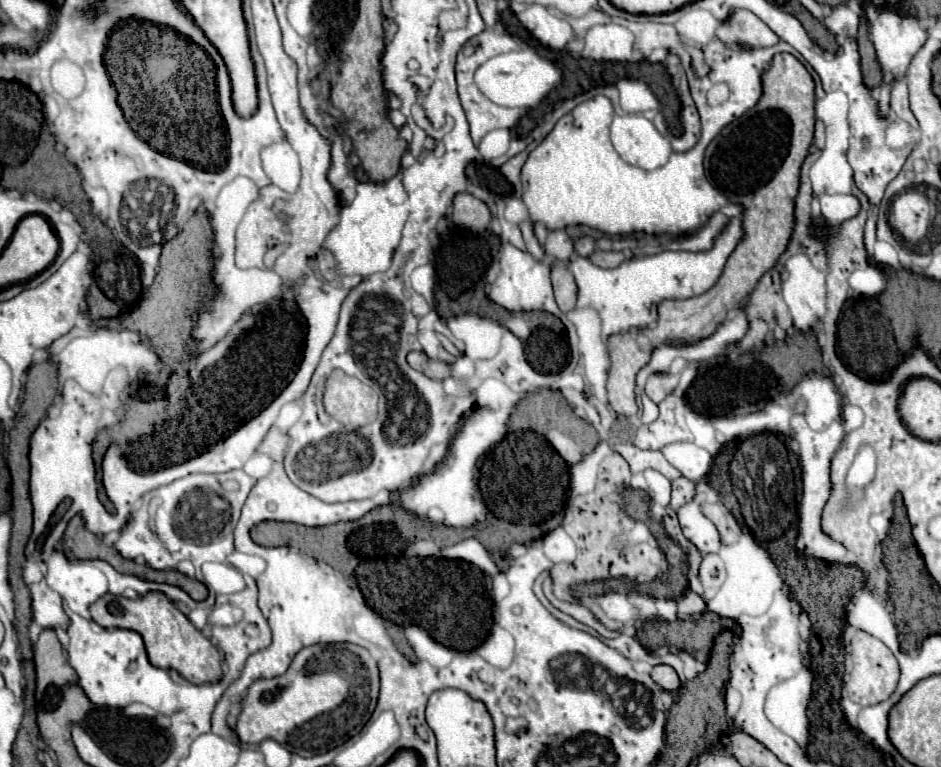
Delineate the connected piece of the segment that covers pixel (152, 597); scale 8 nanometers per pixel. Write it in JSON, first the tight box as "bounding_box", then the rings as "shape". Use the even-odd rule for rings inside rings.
{"bounding_box":[89,592,223,684],"shape":[[[149,592],[137,600],[105,594],[95,604],[91,604],[89,612],[91,618],[103,628],[127,628],[139,632],[145,642],[147,656],[157,668],[177,670],[193,684],[215,684],[223,678],[221,656],[217,648],[189,622],[189,618],[163,592]]]}

